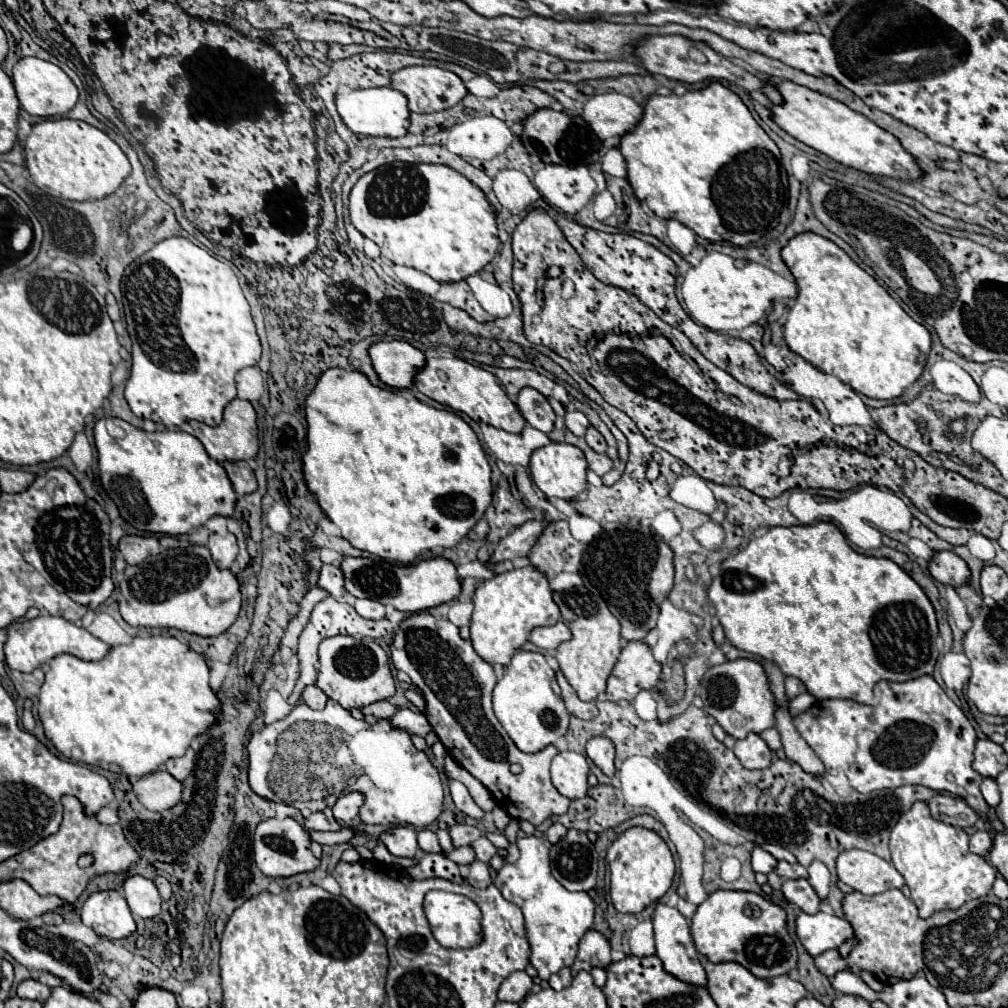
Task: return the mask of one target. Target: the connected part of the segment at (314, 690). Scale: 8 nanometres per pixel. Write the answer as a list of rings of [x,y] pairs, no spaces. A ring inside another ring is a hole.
[[[308,686],[308,688],[302,692],[302,700],[304,700],[312,710],[322,710],[322,708],[326,706],[328,696],[326,696],[318,686]]]

